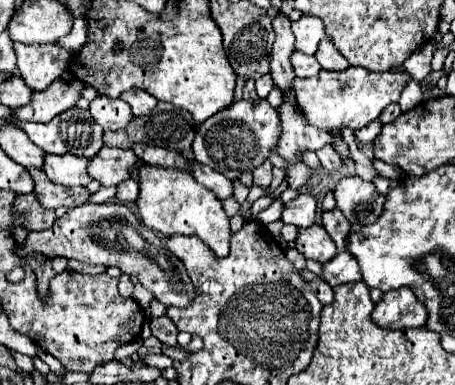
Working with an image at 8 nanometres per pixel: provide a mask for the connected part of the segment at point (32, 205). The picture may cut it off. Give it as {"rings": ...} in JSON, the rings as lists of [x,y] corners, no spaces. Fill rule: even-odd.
{"rings":[[[18,195],[16,199],[16,209],[26,215],[26,225],[30,231],[44,231],[50,225],[54,225],[56,215],[52,209],[44,209],[40,201],[36,201],[36,195]]]}

